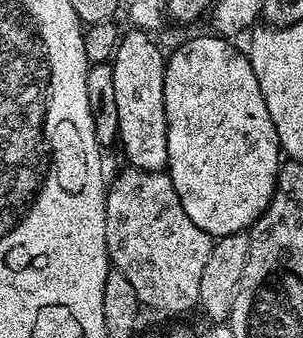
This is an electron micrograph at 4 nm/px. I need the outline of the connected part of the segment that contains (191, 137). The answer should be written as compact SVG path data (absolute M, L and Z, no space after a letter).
M217 35L210 37L194 37L186 41L174 54L166 57L166 74L164 75L164 111L168 119L168 163L166 169L172 179L172 187L176 187L176 195L180 195L180 203L184 212L200 231L204 231L212 239L245 233L254 225L262 212L270 205L276 187L278 167L284 160L284 154L278 144L276 123L272 123L272 115L268 115L268 103L264 103L264 95L260 91L260 83L256 83L256 71L252 71L252 63L245 52L237 49L233 40Z

